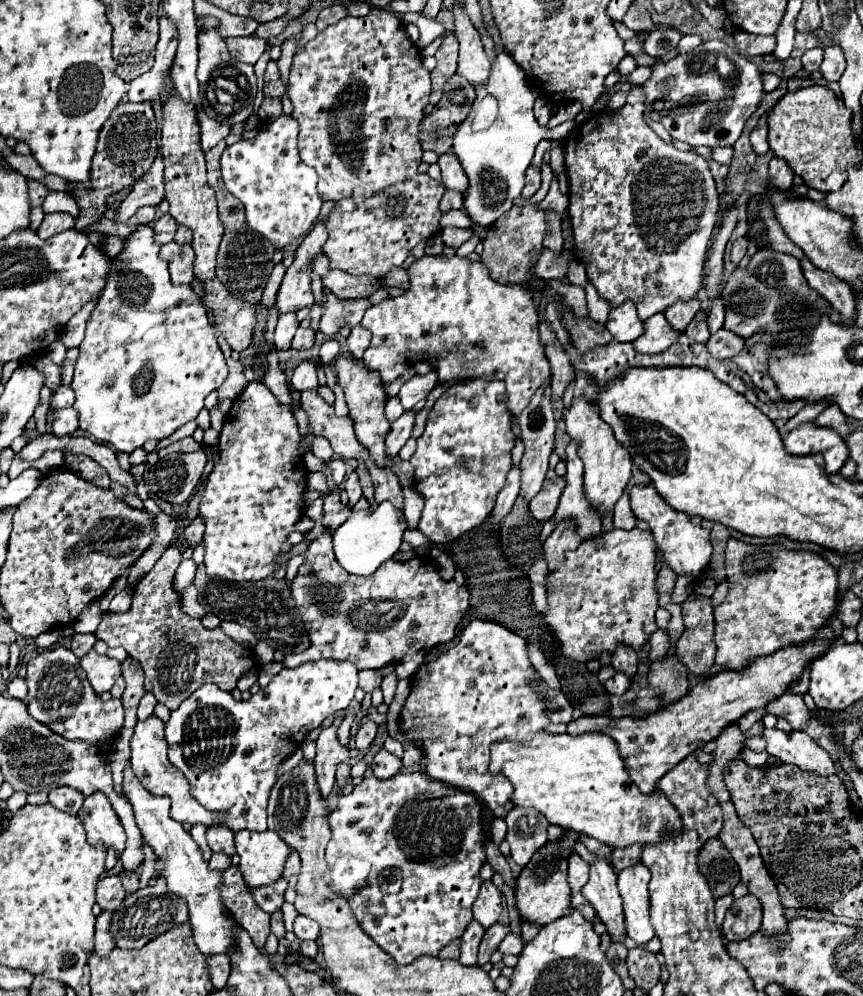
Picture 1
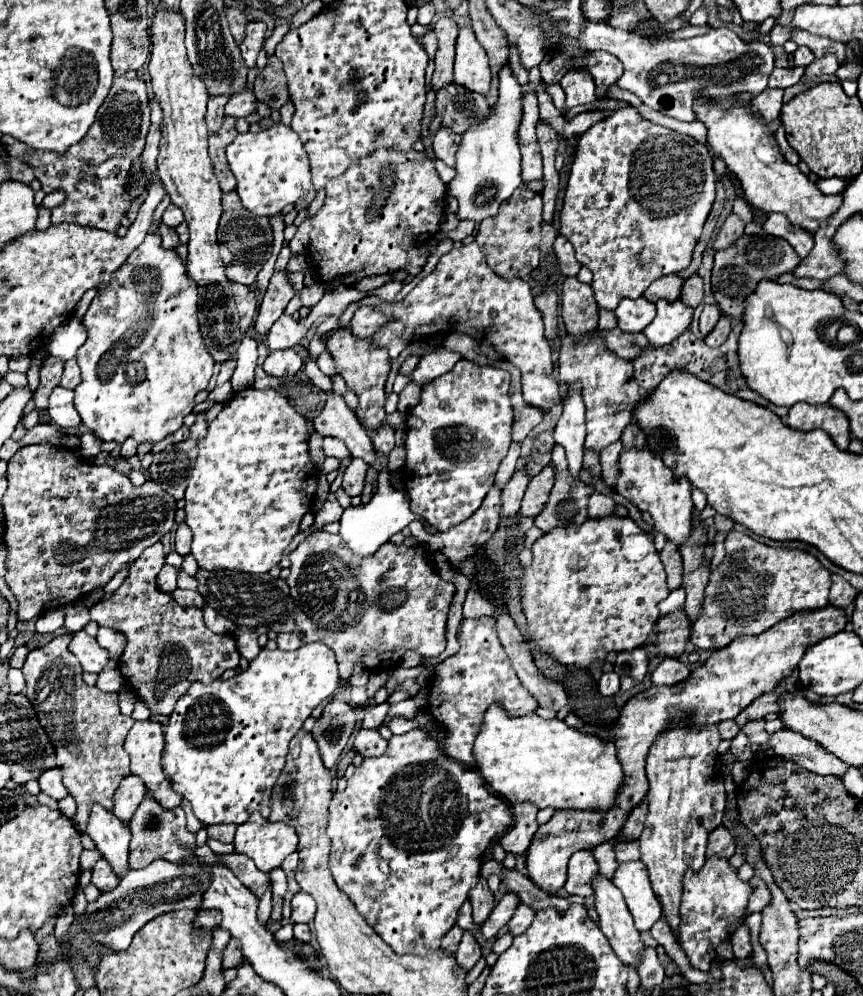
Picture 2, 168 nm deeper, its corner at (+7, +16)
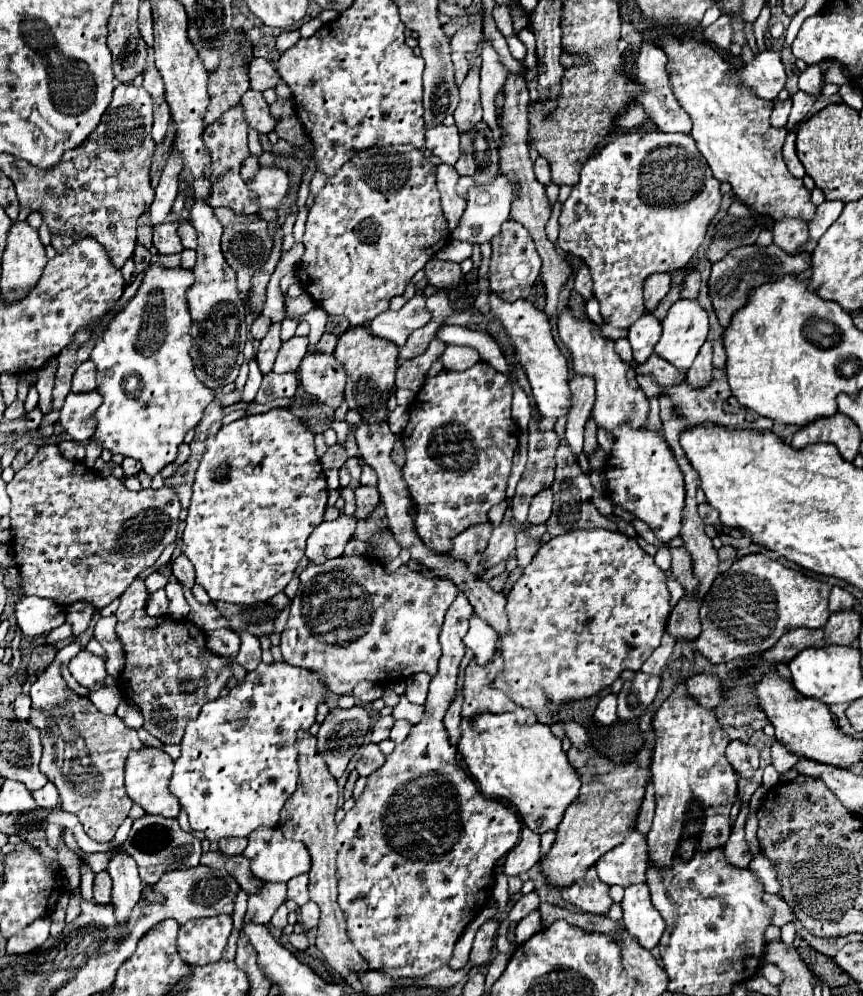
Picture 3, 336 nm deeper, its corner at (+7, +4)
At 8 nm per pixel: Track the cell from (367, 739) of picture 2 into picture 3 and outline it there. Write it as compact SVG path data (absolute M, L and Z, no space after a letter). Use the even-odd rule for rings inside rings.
M367 744L363 756L361 756L359 762L357 762L357 772L359 772L359 776L369 776L369 774L373 774L377 768L381 768L383 762L385 762L385 756L383 756L383 752L379 750L379 746L377 746L377 744Z

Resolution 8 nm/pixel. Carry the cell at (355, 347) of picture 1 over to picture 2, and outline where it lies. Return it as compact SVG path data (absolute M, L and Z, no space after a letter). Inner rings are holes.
M361 306L361 308L355 312L349 330L353 332L353 336L357 336L357 338L363 340L363 338L371 338L373 332L375 332L381 324L385 324L385 316L383 316L381 312L375 312L371 306Z

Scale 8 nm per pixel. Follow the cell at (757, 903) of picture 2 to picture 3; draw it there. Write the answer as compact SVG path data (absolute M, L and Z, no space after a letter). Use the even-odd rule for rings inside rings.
M765 894L763 900L765 900L767 906L771 906L771 908L775 910L775 916L773 916L773 924L775 924L775 926L785 926L787 922L793 922L793 920L795 920L795 916L793 916L789 904L787 904L781 896Z

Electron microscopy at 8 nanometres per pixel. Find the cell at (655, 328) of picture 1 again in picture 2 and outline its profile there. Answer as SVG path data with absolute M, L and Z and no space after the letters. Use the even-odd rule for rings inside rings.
M657 300L657 316L645 328L645 336L651 346L665 346L675 340L693 320L693 308L685 306L681 300L667 302Z

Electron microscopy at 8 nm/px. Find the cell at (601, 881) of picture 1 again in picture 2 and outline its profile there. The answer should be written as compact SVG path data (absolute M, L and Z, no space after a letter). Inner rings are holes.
M597 874L591 884L595 890L595 910L599 914L599 928L607 936L615 954L625 964L635 968L643 942L633 926L633 918L629 914L621 890L603 874Z

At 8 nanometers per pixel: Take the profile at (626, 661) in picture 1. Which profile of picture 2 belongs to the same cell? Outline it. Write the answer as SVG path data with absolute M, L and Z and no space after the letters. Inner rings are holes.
M635 648L633 652L619 652L615 660L615 672L621 678L621 690L629 690L639 684L647 674L645 648Z

